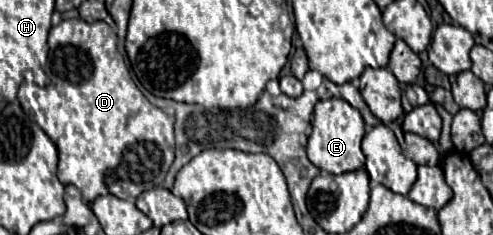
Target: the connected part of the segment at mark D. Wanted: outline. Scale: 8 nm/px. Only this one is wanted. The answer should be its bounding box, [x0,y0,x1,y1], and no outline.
[17,18,175,204]

